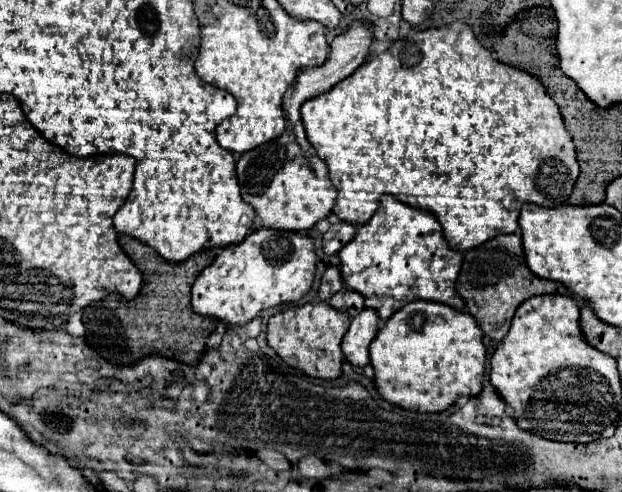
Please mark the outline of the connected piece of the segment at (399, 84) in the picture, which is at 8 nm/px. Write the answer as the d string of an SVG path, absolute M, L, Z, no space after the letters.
M454 22L444 28L430 28L424 32L416 32L410 40L398 40L394 42L394 52L382 52L374 60L362 64L352 76L336 84L334 90L316 96L314 100L308 100L302 104L302 122L306 136L310 144L316 148L316 154L326 162L330 180L334 188L338 190L338 200L334 206L334 214L348 224L366 224L372 214L376 212L376 202L382 194L392 194L396 200L402 204L408 204L412 208L422 208L430 210L436 220L440 222L444 230L444 238L450 244L452 250L462 252L476 248L478 244L484 244L486 240L498 236L498 234L512 234L518 230L518 216L520 216L520 206L530 202L538 204L544 208L554 208L566 204L572 186L578 178L578 160L576 160L576 150L572 136L564 128L562 114L554 100L548 96L548 92L534 80L534 76L526 76L526 72L518 72L518 68L510 68L506 64L498 64L498 60L492 58L492 52L480 46L480 42L474 38L474 32L460 22Z

